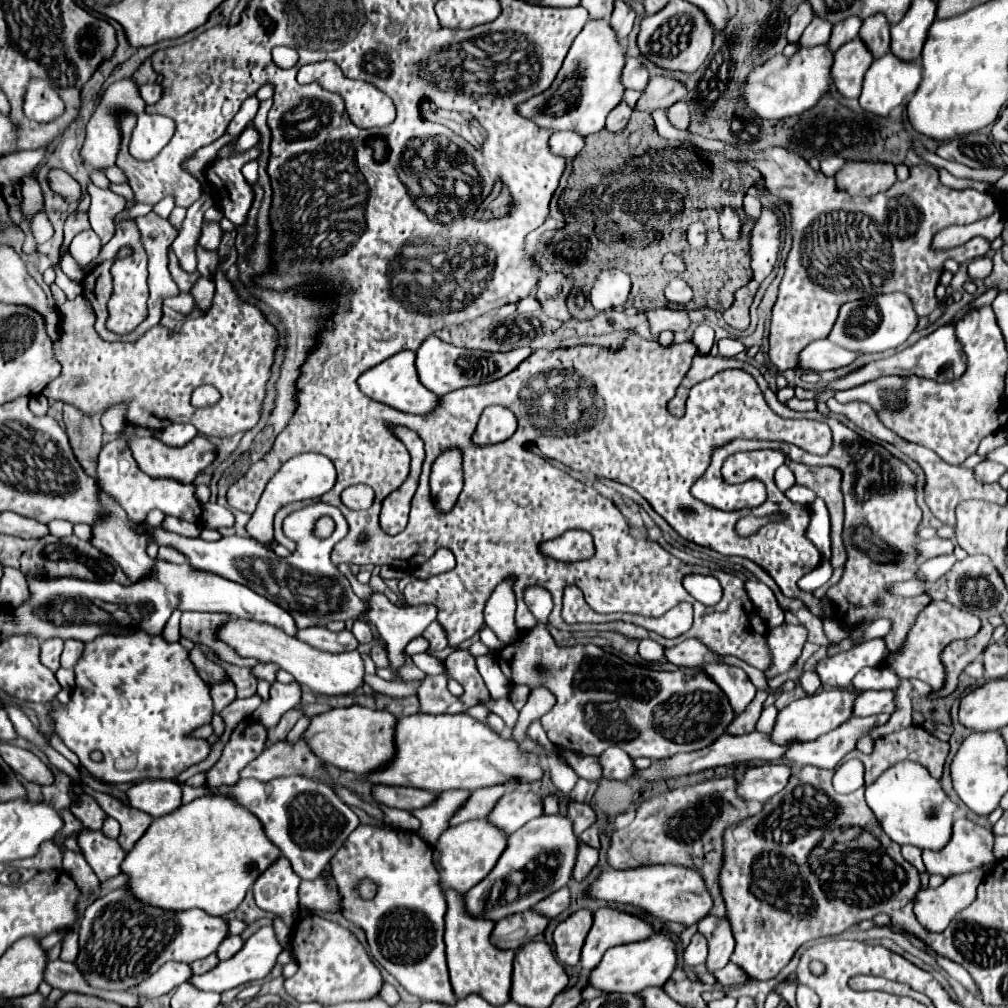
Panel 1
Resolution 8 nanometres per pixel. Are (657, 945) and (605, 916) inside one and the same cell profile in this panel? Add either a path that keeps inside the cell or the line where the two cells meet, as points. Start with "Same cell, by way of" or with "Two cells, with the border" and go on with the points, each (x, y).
Two cells, with the border (588, 974), (602, 961), (606, 950), (622, 944), (647, 940), (653, 933)

